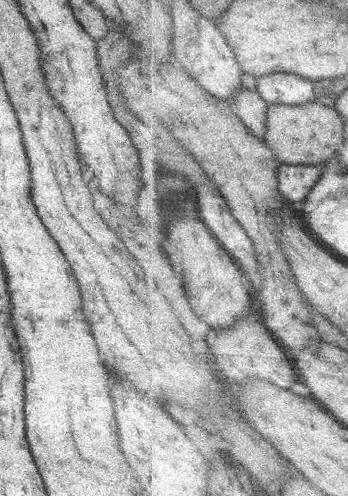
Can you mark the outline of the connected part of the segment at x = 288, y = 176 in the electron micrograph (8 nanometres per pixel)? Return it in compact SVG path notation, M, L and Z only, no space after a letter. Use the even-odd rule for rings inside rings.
M283 163L279 168L280 189L283 196L289 203L306 201L315 190L315 186L322 180L326 169L326 164Z

